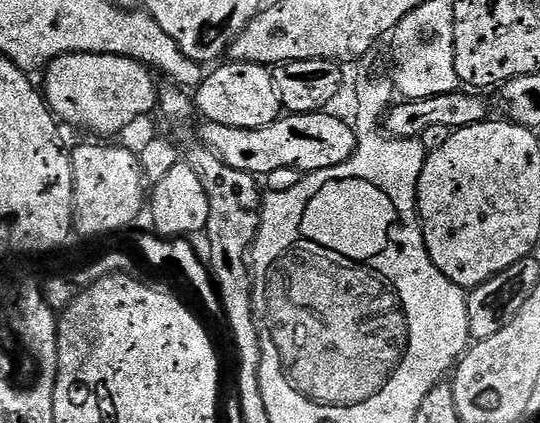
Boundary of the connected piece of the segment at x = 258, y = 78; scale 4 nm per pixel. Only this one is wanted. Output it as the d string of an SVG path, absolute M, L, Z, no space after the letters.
M230 61L225 64L219 64L214 67L219 69L214 69L211 73L209 70L203 76L202 83L196 90L197 112L203 113L201 116L205 120L241 129L259 129L277 121L283 108L274 86L273 72L267 66L247 61Z

